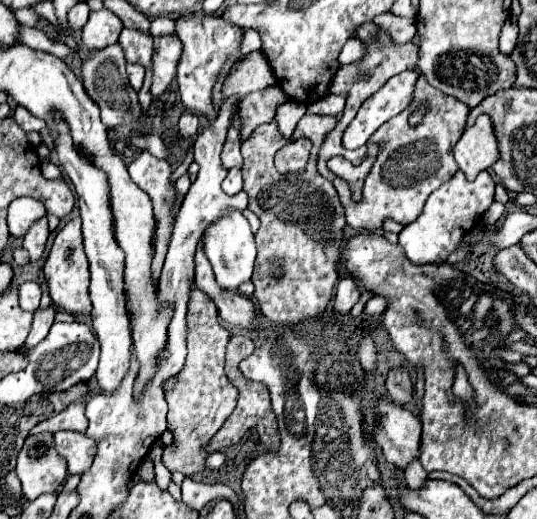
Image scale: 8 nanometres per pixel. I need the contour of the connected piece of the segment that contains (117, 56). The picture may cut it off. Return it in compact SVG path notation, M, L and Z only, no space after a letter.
M118 43L108 45L106 49L100 49L100 51L92 51L82 61L82 85L84 85L86 93L90 95L90 99L96 101L96 105L100 107L100 117L106 127L138 125L142 121L146 123L146 119L140 113L140 103L138 103L136 91L132 89L132 85L128 85L126 59L124 59L124 51Z

